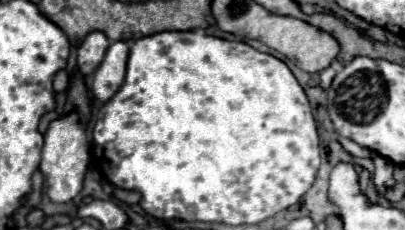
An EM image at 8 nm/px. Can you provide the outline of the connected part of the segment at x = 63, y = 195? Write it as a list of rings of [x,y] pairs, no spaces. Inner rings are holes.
[[[72,113],[68,117],[60,117],[50,123],[46,135],[44,135],[44,149],[42,149],[42,163],[40,171],[44,175],[44,189],[50,201],[54,203],[68,203],[72,201],[84,183],[84,175],[90,162],[88,139],[78,123],[78,115]]]

